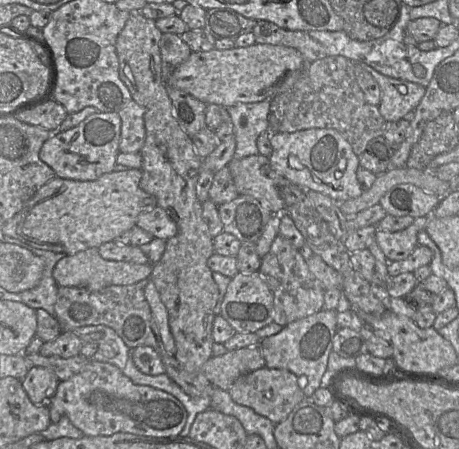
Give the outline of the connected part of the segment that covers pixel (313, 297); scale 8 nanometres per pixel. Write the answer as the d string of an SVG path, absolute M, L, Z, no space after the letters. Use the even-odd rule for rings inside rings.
M278 234L269 252L261 259L259 273L273 294L273 321L281 326L310 316L323 309L324 289L310 271L306 258L293 244Z

